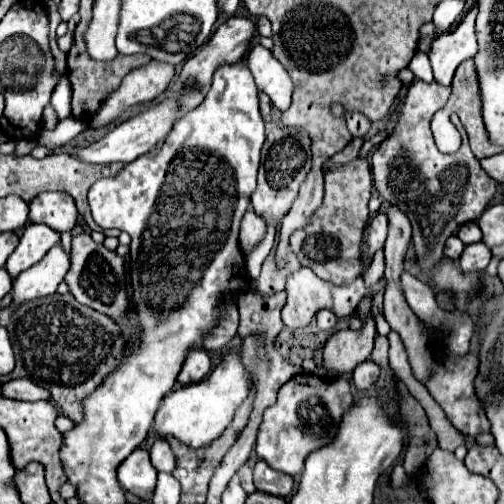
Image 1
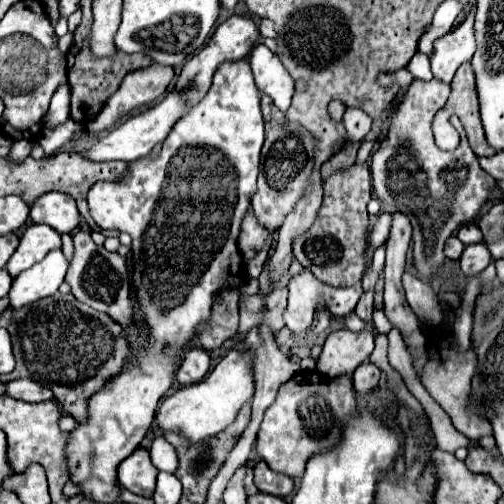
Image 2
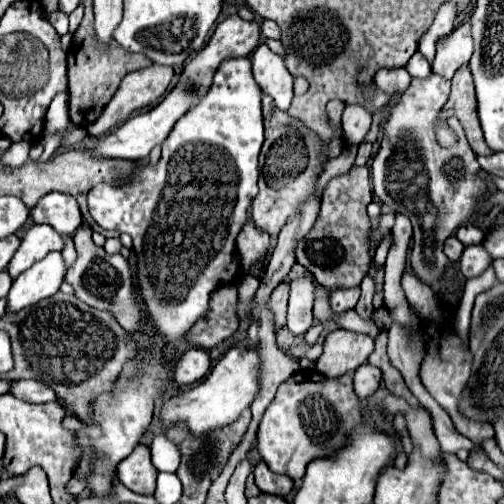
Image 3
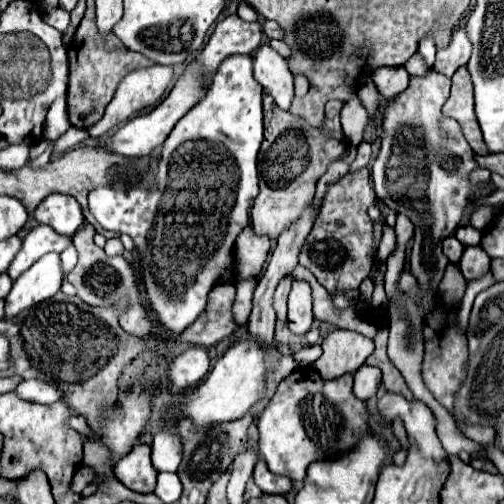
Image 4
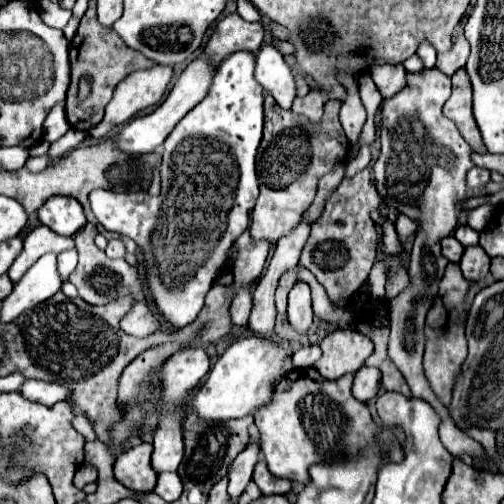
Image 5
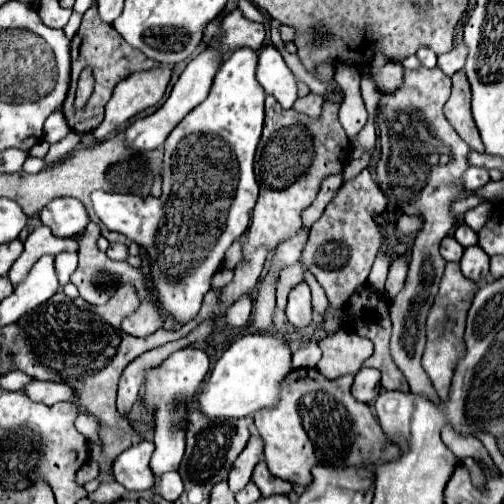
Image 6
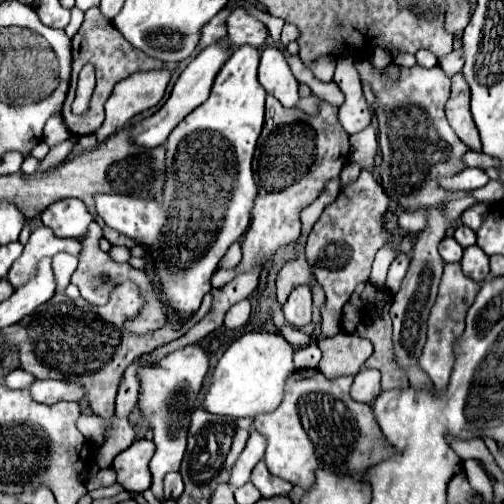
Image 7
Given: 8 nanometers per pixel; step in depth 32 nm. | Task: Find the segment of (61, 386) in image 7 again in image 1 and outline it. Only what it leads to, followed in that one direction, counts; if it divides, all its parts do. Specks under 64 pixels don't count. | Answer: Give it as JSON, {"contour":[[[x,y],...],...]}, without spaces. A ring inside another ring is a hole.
{"contour":[[[16,378],[16,380],[2,384],[2,396],[14,398],[14,400],[28,400],[28,402],[50,400],[46,388],[34,384],[32,380],[24,380],[24,378]]]}

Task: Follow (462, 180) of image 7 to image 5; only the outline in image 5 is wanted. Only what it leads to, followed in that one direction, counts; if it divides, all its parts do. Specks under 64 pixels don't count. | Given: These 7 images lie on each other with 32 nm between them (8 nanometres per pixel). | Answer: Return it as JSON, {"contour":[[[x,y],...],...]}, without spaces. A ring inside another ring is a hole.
{"contour":[[[474,166],[468,170],[468,188],[478,189],[484,187],[490,181],[490,171]]]}

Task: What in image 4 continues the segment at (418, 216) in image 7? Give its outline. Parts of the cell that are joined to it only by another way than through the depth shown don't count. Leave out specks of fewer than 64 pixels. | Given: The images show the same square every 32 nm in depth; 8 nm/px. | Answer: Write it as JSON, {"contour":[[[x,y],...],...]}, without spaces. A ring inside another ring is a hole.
{"contour":[[[400,214],[394,228],[396,228],[396,236],[398,236],[398,248],[396,248],[396,252],[404,252],[406,250],[406,242],[412,238],[412,232],[414,232],[412,222],[404,214]]]}

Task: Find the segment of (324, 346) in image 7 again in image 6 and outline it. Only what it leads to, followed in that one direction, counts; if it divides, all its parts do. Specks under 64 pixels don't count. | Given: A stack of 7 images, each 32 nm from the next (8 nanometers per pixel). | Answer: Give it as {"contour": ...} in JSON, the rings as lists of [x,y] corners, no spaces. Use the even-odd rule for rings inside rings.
{"contour":[[[346,328],[322,338],[318,346],[322,348],[322,358],[316,368],[328,376],[328,380],[340,378],[344,374],[356,374],[364,360],[372,356],[372,342]]]}

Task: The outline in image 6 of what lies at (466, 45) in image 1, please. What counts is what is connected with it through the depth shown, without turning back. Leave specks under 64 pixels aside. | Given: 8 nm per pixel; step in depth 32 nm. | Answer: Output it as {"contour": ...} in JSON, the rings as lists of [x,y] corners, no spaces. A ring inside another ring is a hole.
{"contour":[[[460,42],[456,48],[452,48],[448,54],[438,56],[438,66],[448,74],[454,76],[458,70],[464,68],[464,60],[466,60],[466,44]]]}

